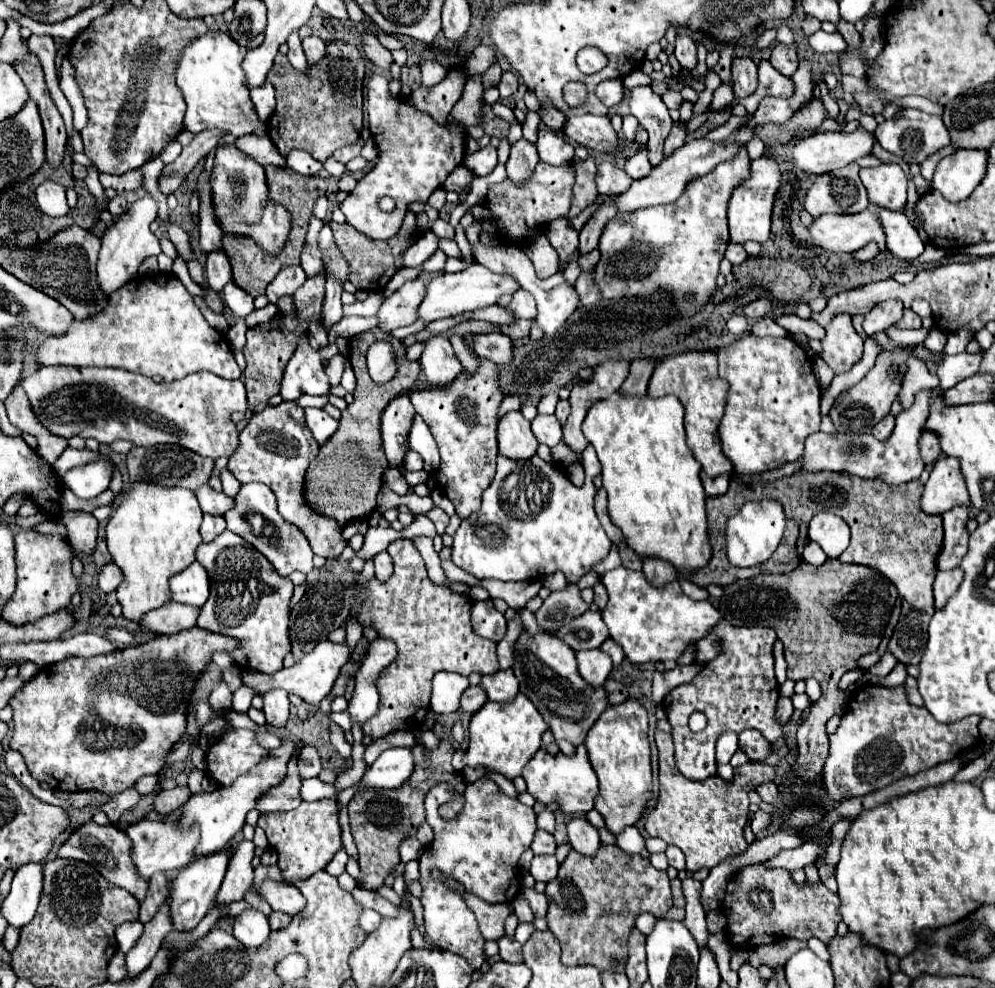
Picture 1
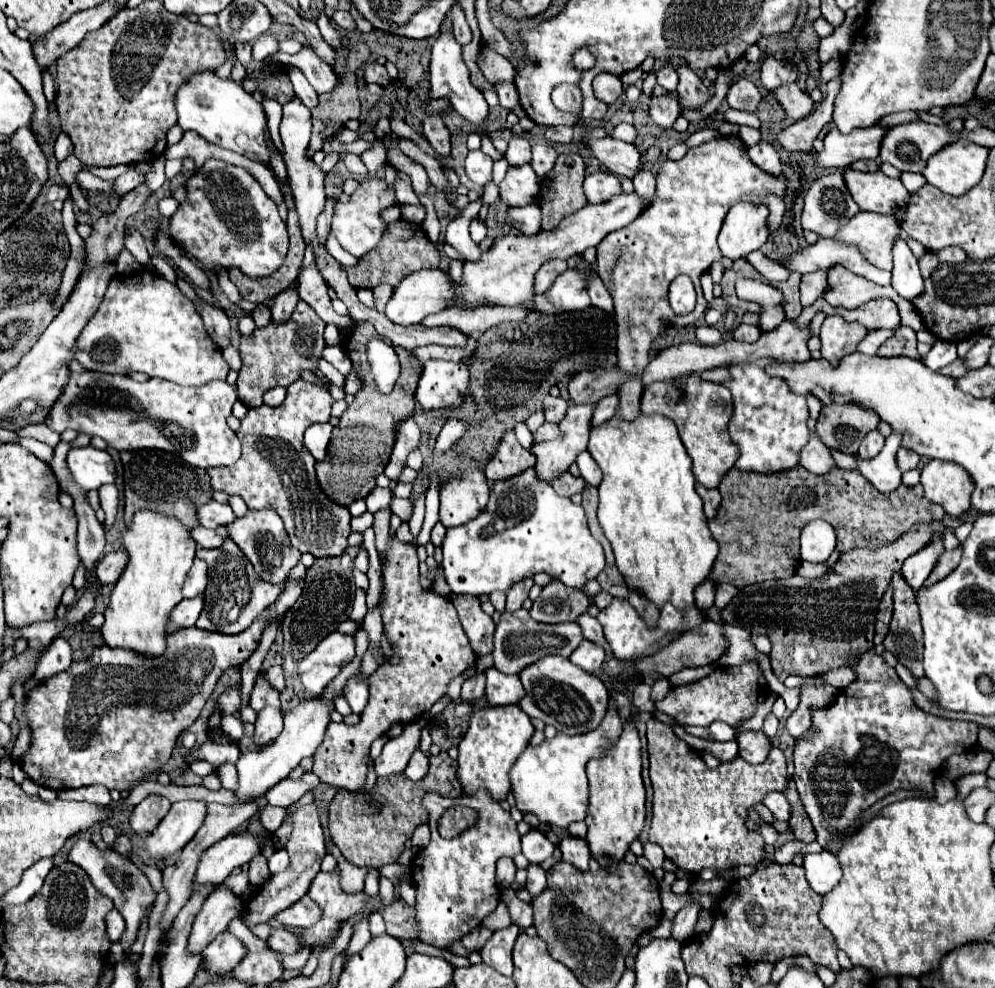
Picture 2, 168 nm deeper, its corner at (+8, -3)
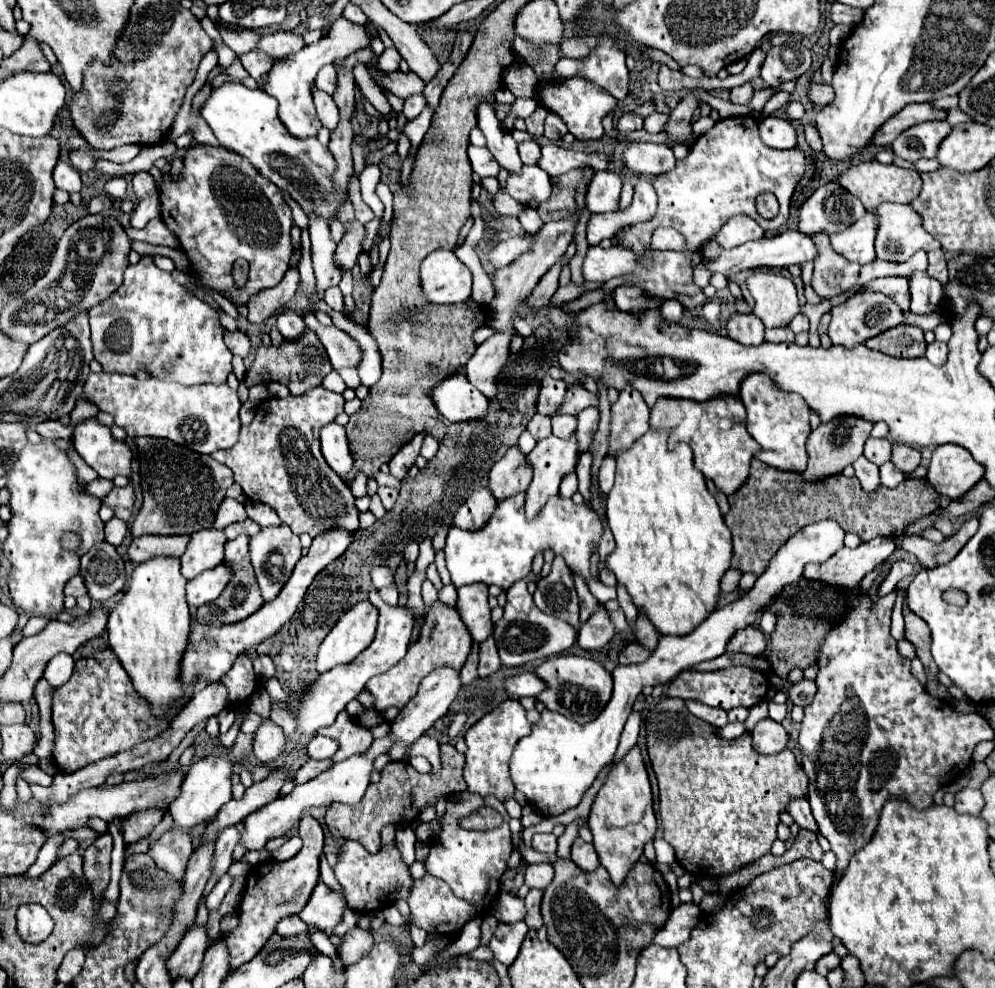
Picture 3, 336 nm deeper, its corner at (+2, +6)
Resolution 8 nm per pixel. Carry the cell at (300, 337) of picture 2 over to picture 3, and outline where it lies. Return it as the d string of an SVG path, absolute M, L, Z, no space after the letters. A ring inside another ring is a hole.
M299 337L299 339L285 339L279 347L275 345L261 345L255 353L255 361L251 363L251 369L245 375L245 385L253 387L259 383L271 383L271 381L279 381L285 383L293 395L301 395L311 387L321 385L323 377L329 375L331 369L331 361L325 353L325 347L321 345L319 337Z

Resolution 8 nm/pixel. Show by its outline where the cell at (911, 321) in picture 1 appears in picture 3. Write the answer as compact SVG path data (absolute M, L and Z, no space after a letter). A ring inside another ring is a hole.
M897 325L893 329L887 329L885 333L865 341L865 345L891 357L921 357L925 355L927 347L923 331L911 325Z

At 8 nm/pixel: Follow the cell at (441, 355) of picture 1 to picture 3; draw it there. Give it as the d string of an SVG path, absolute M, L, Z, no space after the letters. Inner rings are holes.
M463 371L449 373L431 389L431 399L437 411L449 421L465 421L483 417L487 409L485 395L467 379Z

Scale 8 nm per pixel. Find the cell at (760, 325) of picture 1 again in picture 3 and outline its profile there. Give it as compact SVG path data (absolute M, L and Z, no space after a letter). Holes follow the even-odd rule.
M753 313L749 315L733 315L727 323L727 333L731 339L743 343L743 345L759 345L763 343L763 323Z

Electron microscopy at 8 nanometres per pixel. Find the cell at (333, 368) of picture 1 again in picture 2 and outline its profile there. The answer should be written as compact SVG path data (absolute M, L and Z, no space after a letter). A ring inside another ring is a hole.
M303 380L293 382L287 388L287 398L281 406L271 408L263 404L249 408L237 432L237 438L243 444L241 458L233 466L207 468L215 490L241 496L249 510L275 510L285 522L291 544L315 558L343 554L347 536L351 534L349 508L331 502L331 498L323 494L315 474L315 458L303 446L303 432L307 426L327 422L331 418L333 402L335 400L327 390Z

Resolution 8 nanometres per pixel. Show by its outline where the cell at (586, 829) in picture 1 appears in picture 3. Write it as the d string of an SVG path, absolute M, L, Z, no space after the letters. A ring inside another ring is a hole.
M633 747L621 761L611 763L611 769L599 789L591 815L587 819L587 827L593 833L593 845L585 843L583 839L575 839L571 847L571 859L577 867L585 871L593 871L601 865L609 871L611 881L621 885L633 863L643 855L643 845L653 839L657 831L657 819L653 813L653 799L651 799L651 785L647 777L647 769L641 757L639 747Z

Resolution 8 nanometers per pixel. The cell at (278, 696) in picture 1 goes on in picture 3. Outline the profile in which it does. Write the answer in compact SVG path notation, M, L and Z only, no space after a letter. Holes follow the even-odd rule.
M263 719L259 729L255 731L253 753L259 763L275 761L285 749L285 733L273 719Z

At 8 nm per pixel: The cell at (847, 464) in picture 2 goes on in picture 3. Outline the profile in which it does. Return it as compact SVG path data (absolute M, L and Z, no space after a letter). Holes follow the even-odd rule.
M859 457L855 463L853 463L853 467L855 467L855 475L857 475L857 479L861 481L861 487L865 489L865 491L873 491L881 481L879 481L879 467L877 465L873 465L871 461L867 461L865 457Z

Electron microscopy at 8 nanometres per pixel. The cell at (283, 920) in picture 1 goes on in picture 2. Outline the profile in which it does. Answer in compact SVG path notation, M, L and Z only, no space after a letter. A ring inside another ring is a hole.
M273 930L271 936L267 938L269 946L277 952L283 952L283 954L295 954L299 950L299 940L295 934L287 932L287 930Z

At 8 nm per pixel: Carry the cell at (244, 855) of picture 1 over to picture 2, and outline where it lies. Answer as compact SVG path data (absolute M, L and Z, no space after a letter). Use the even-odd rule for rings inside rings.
M219 886L215 892L205 900L201 912L193 920L189 950L191 954L201 954L209 942L215 940L221 932L225 932L227 924L239 916L243 910L241 900L229 892L227 888Z

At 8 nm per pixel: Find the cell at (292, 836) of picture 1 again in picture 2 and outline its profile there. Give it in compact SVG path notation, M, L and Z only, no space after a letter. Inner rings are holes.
M315 804L309 806L301 806L295 816L293 816L293 834L287 842L287 852L291 856L291 864L287 870L273 874L253 896L251 902L245 904L245 926L253 928L261 922L269 922L271 918L275 918L277 912L287 910L289 906L293 906L295 902L299 902L299 898L303 894L307 894L315 874L321 868L321 860L325 856L325 836L323 836L323 828L319 824L319 814Z

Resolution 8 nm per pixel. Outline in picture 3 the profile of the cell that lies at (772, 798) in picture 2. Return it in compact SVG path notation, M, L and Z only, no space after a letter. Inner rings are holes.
M805 797L801 799L791 799L789 805L787 805L787 813L793 817L793 821L803 827L803 829L811 829L811 831L817 831L817 823L811 815L811 807L807 803Z

